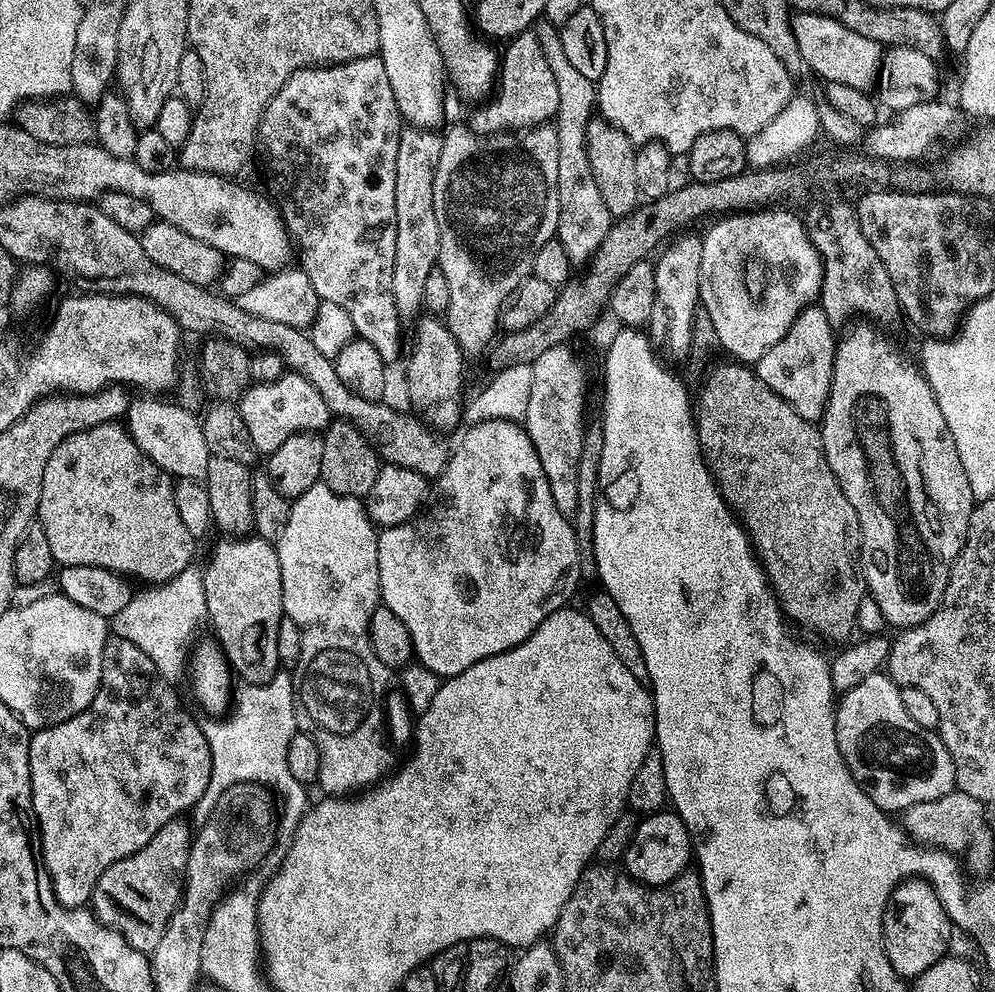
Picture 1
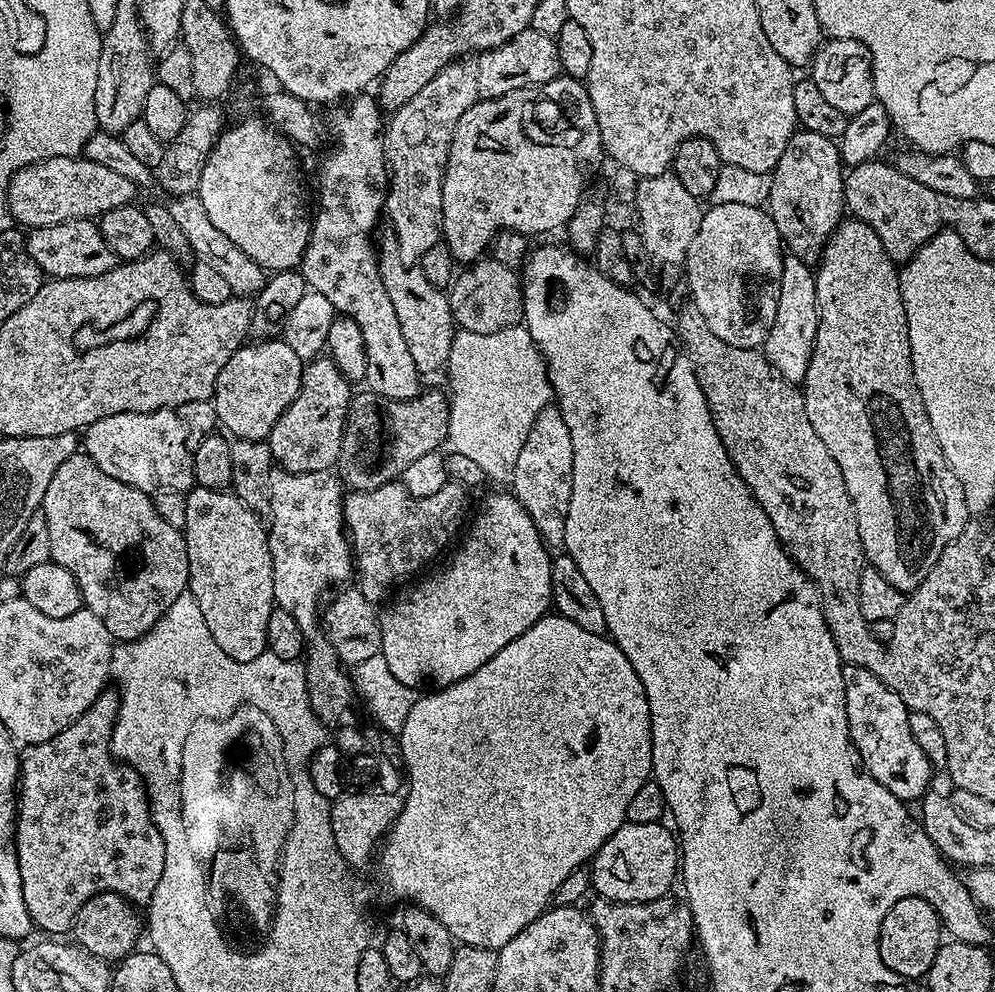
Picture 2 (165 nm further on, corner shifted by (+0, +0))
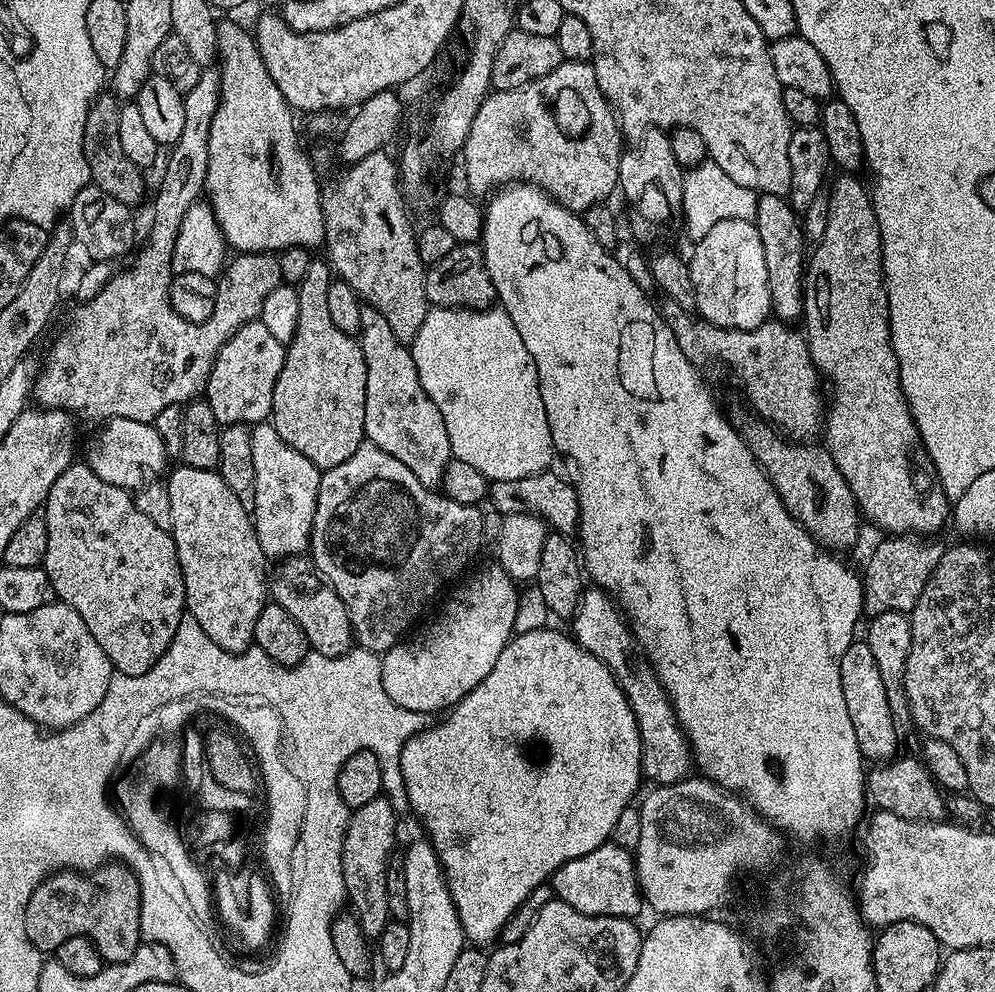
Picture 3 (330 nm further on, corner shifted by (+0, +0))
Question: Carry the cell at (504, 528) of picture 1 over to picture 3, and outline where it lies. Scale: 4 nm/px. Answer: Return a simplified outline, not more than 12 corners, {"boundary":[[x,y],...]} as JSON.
{"boundary":[[499,563],[380,656],[402,710],[451,710],[516,632]]}

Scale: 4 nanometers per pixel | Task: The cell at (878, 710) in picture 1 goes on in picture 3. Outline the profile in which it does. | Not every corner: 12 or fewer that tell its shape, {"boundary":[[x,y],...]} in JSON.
{"boundary":[[867,639],[842,654],[842,695],[868,762],[897,755],[890,689]]}

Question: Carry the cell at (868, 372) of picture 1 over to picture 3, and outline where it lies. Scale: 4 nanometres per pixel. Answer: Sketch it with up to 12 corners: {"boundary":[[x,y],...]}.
{"boundary":[[865,181],[831,182],[804,273],[822,436],[863,517],[950,501],[902,391]]}

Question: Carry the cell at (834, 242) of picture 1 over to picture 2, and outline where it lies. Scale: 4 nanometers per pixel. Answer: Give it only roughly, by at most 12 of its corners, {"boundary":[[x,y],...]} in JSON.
{"boundary":[[797,130],[770,175],[783,247],[819,265],[846,216],[839,143]]}

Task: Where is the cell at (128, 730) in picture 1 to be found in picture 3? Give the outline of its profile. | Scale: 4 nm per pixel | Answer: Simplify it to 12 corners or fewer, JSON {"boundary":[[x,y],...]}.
{"boundary":[[122,868],[57,870],[30,894],[26,938],[86,937],[104,964],[142,942],[142,887]]}

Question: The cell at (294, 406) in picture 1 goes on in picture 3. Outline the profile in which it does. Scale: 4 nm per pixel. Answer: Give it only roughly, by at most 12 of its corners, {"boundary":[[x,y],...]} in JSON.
{"boundary":[[263,322],[220,347],[206,389],[214,418],[263,424],[286,345]]}

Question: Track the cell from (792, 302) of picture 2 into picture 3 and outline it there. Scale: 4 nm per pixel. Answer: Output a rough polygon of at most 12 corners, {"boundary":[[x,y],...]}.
{"boundary":[[783,196],[756,197],[772,316],[804,314],[806,239]]}

